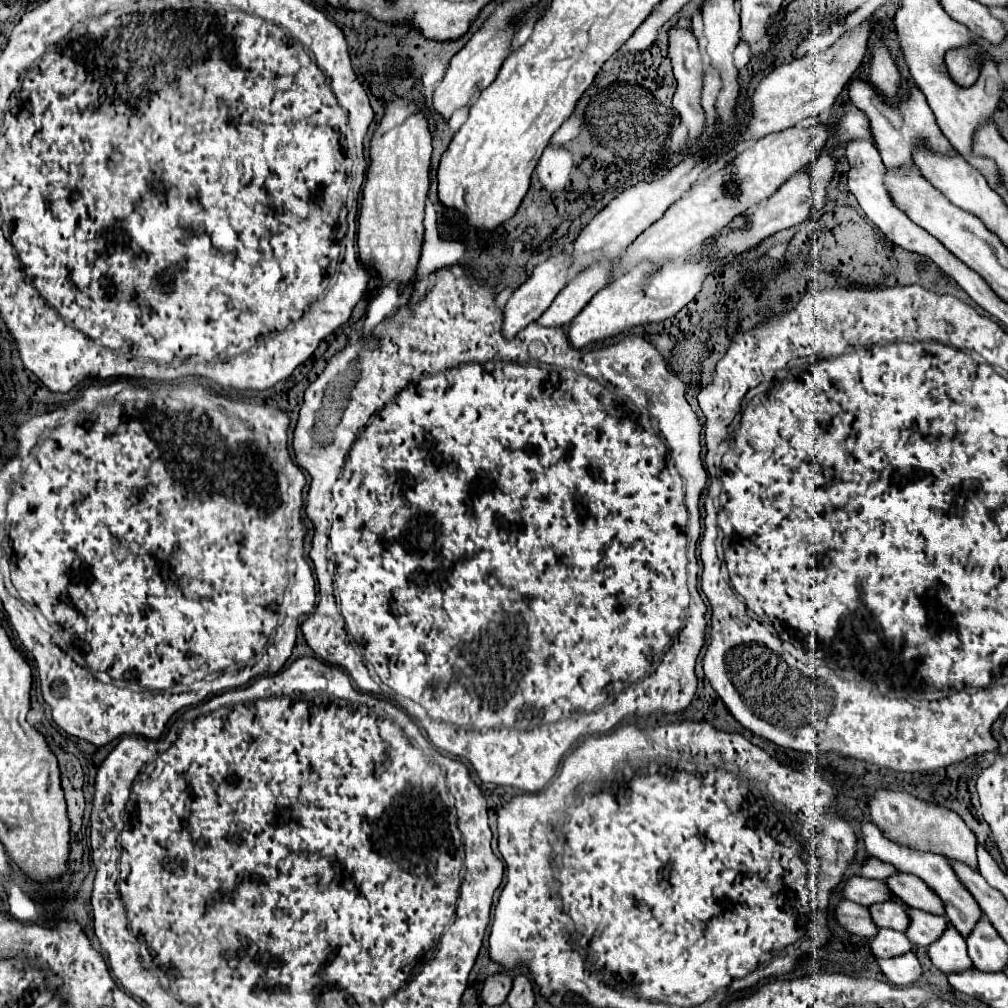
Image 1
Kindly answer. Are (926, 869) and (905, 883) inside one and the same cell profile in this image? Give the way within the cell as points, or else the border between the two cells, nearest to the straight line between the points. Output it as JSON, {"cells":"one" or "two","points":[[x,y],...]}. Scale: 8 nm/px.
{"cells":"two","points":[[900,872],[914,874],[914,876],[924,880],[940,896],[941,901],[944,903],[945,915]]}

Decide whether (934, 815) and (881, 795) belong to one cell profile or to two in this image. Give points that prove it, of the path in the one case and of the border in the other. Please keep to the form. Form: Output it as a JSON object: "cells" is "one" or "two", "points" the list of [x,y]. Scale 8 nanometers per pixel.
{"cells":"one","points":[[916,824],[902,806]]}

